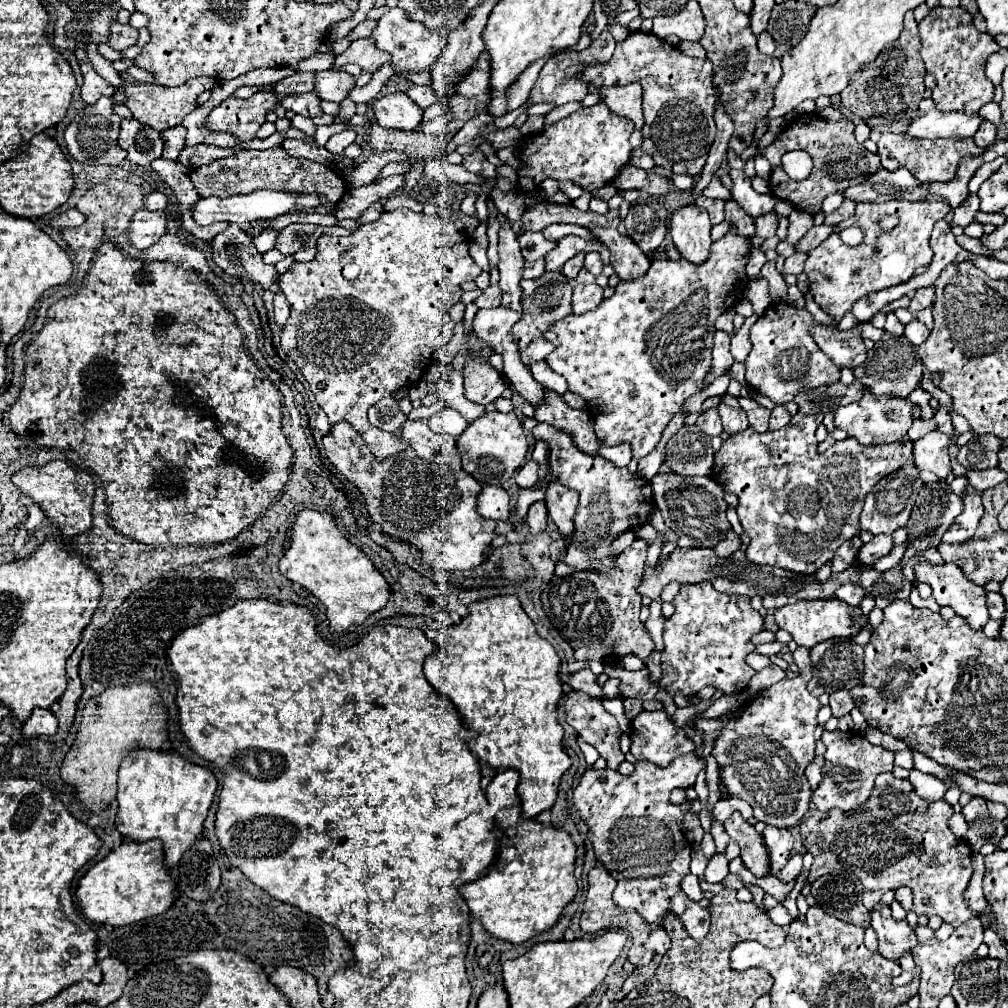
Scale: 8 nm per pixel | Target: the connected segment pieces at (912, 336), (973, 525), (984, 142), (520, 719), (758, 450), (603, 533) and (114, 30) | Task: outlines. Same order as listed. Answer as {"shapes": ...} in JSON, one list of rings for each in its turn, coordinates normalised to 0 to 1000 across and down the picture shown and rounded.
{"shapes":[[[[905,317],[903,321],[899,321],[899,327],[897,327],[897,333],[907,341],[907,343],[913,343],[919,335],[921,335],[921,325],[913,319],[913,317]]],[[[962,488],[954,494],[956,498],[956,504],[952,508],[952,512],[946,516],[946,520],[937,528],[935,532],[935,538],[956,538],[956,536],[962,536],[970,524],[970,518],[972,518],[972,512],[974,512],[974,494],[970,488]]],[[[974,121],[972,129],[966,133],[966,141],[970,147],[980,147],[988,139],[988,125],[984,121]]],[[[512,589],[468,597],[456,619],[437,625],[433,641],[437,645],[425,651],[421,657],[421,669],[429,681],[450,696],[460,718],[474,726],[474,730],[464,736],[466,746],[488,762],[510,762],[516,766],[514,790],[518,794],[520,810],[534,810],[536,806],[548,802],[554,790],[556,772],[567,760],[567,754],[558,740],[560,724],[552,712],[554,694],[560,685],[554,673],[556,653],[550,641],[534,631],[530,617],[520,607]]],[[[815,410],[798,413],[792,421],[782,421],[770,429],[752,431],[748,425],[740,425],[718,437],[716,444],[710,448],[706,474],[720,486],[732,492],[732,512],[738,528],[744,532],[740,554],[748,560],[774,562],[782,567],[804,571],[813,562],[825,556],[829,544],[837,536],[853,532],[853,508],[859,490],[867,484],[871,476],[889,468],[897,462],[901,452],[905,452],[905,438],[897,433],[891,438],[877,442],[855,442],[847,435],[829,438],[817,450],[810,450],[812,437],[808,433],[817,412]]],[[[536,419],[528,427],[528,431],[532,437],[540,437],[544,440],[548,450],[548,460],[536,484],[518,486],[518,492],[512,500],[514,514],[520,514],[530,498],[541,495],[542,482],[546,476],[556,476],[556,480],[575,490],[575,520],[571,520],[569,542],[563,542],[560,560],[569,562],[571,565],[605,567],[611,556],[605,548],[607,536],[615,532],[619,526],[631,526],[635,520],[643,518],[645,514],[645,508],[649,504],[645,480],[639,474],[633,474],[633,470],[627,470],[623,464],[613,464],[595,452],[583,452],[575,448],[567,440],[567,435],[562,429],[552,427],[546,421]]],[[[111,22],[109,28],[109,48],[113,50],[125,50],[129,46],[135,46],[137,42],[137,30],[133,30],[129,24],[119,24]]]]}

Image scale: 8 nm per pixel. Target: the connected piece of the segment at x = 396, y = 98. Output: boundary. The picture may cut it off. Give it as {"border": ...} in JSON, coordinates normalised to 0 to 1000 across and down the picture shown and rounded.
{"border":[[[397,91],[375,97],[369,103],[369,111],[379,127],[389,129],[413,129],[421,113],[415,103],[411,103],[403,93]]]}

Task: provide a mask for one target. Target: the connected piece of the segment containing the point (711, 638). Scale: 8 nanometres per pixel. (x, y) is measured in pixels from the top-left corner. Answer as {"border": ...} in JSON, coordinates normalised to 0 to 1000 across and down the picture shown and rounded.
{"border":[[[679,579],[675,581],[673,591],[669,593],[671,607],[667,613],[659,617],[659,645],[657,645],[657,683],[665,688],[677,687],[692,687],[698,681],[708,681],[716,688],[732,688],[736,687],[744,673],[750,669],[740,657],[740,651],[750,645],[744,633],[758,625],[758,613],[745,601],[742,591],[714,588],[706,583],[706,579]]]}

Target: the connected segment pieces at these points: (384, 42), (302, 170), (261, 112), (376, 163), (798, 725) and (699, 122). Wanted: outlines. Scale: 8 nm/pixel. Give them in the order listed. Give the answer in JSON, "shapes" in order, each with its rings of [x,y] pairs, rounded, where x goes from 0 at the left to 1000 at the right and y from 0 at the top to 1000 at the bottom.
{"shapes":[[[[389,8],[385,14],[381,14],[375,20],[369,36],[373,40],[373,48],[389,54],[389,63],[395,73],[401,69],[417,71],[421,67],[427,67],[437,58],[437,52],[440,52],[440,44],[444,44],[444,28],[440,28],[440,24],[437,28],[425,30],[421,24],[407,20],[405,14],[397,8]]],[[[272,145],[268,149],[238,149],[236,153],[212,159],[206,165],[198,165],[188,169],[188,179],[192,181],[196,192],[200,196],[216,194],[226,196],[234,192],[246,192],[256,187],[268,187],[268,188],[280,188],[280,190],[294,190],[294,192],[319,192],[327,198],[327,202],[335,202],[337,196],[343,192],[343,181],[321,163],[308,161],[302,157],[290,157],[284,153],[280,145]]],[[[256,91],[246,99],[236,99],[228,95],[218,105],[214,105],[206,117],[204,127],[210,131],[232,133],[238,141],[254,137],[256,127],[264,121],[264,113],[270,111],[280,97],[270,95],[270,91]]],[[[375,151],[375,153],[369,153],[363,161],[359,161],[355,167],[351,167],[343,179],[347,185],[355,187],[355,185],[363,185],[363,183],[369,183],[369,179],[375,175],[375,171],[385,163],[385,161],[399,161],[399,159],[405,159],[403,153],[399,151]]],[[[792,643],[788,657],[794,667],[756,685],[728,716],[718,718],[706,744],[706,750],[716,760],[714,774],[720,778],[724,790],[740,794],[748,802],[750,813],[776,821],[788,821],[802,806],[806,784],[798,764],[810,750],[808,724],[813,704],[812,692],[800,685],[806,673],[802,643]]],[[[625,32],[621,40],[613,42],[609,56],[601,63],[583,65],[579,77],[587,85],[619,85],[623,81],[635,81],[639,87],[641,119],[637,127],[637,149],[651,159],[651,165],[688,177],[694,175],[710,133],[710,93],[706,85],[706,62],[702,58],[683,58],[671,46],[661,44],[649,34]]]]}

